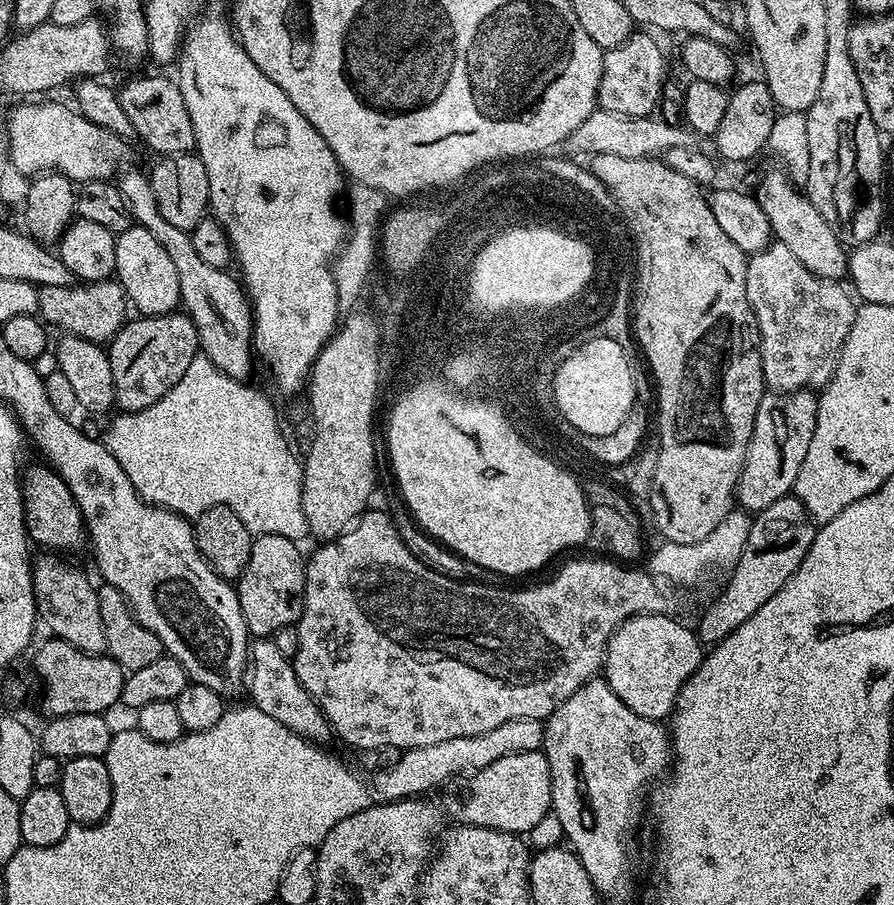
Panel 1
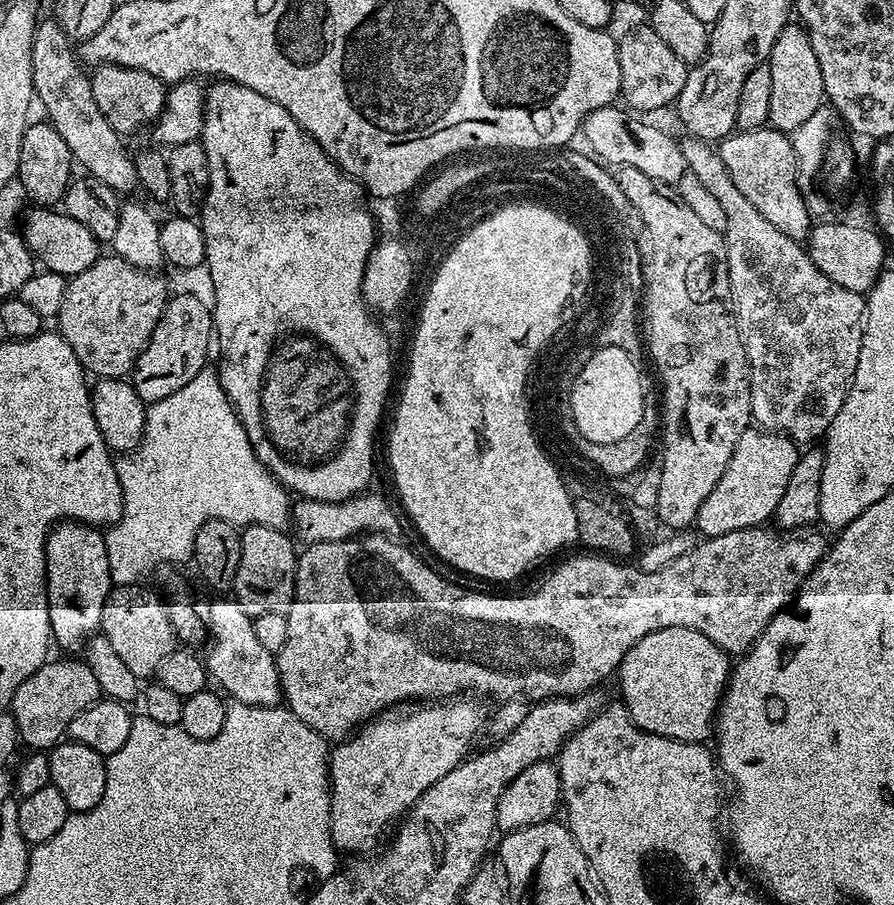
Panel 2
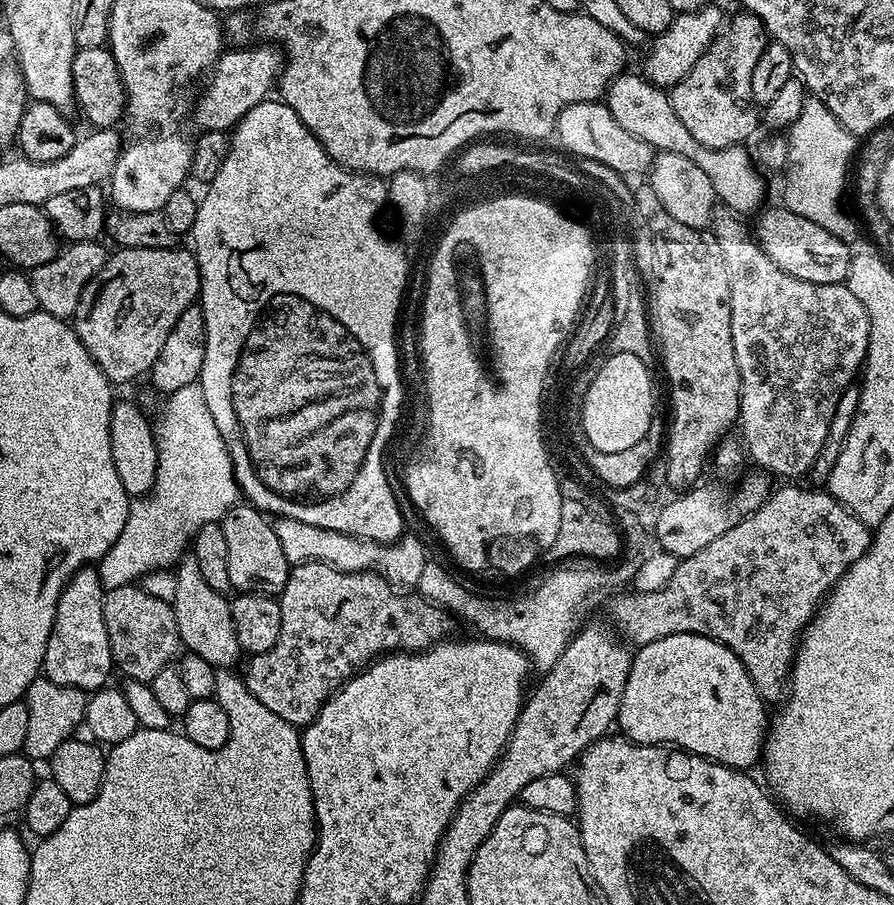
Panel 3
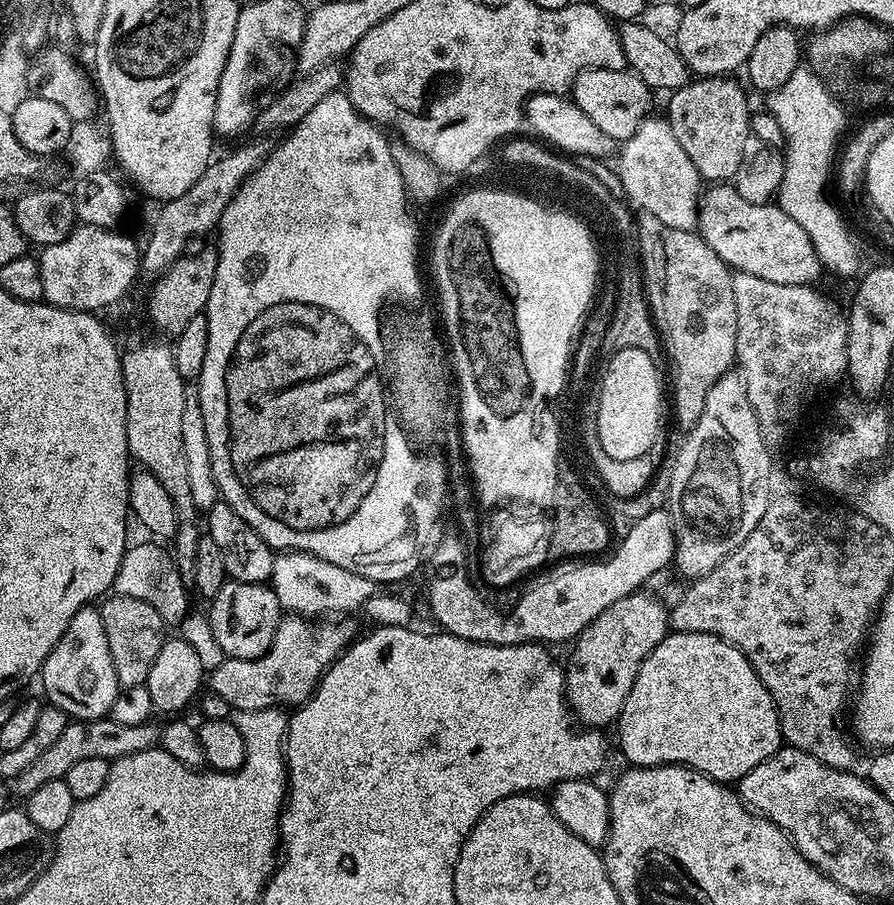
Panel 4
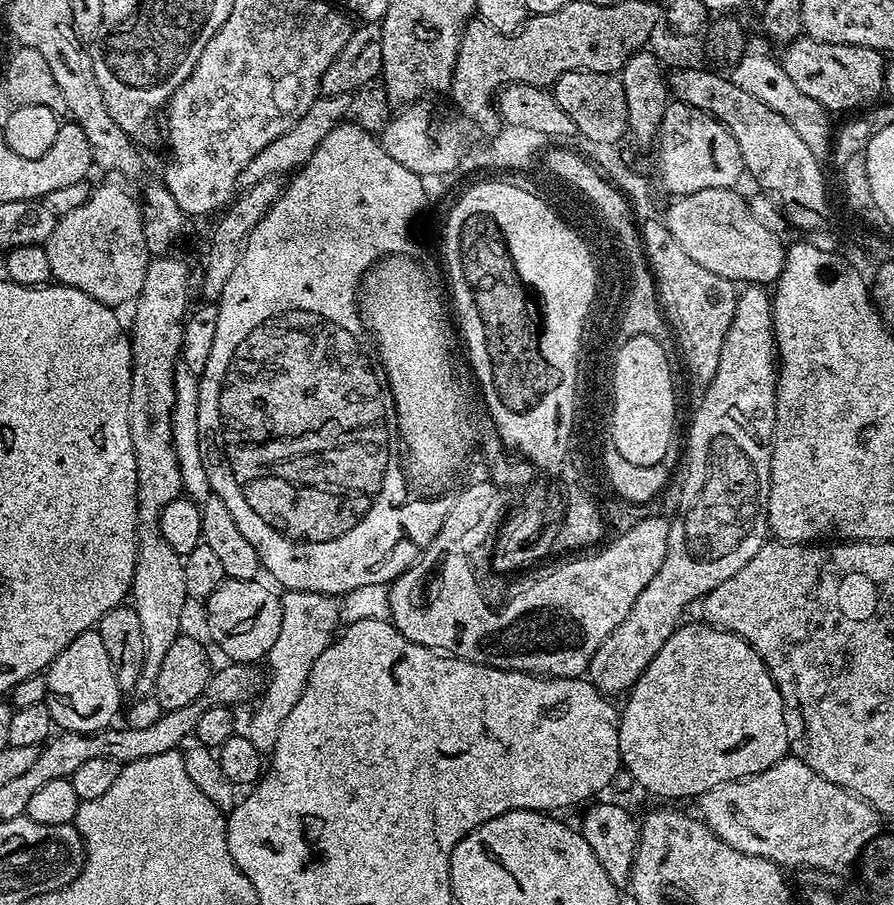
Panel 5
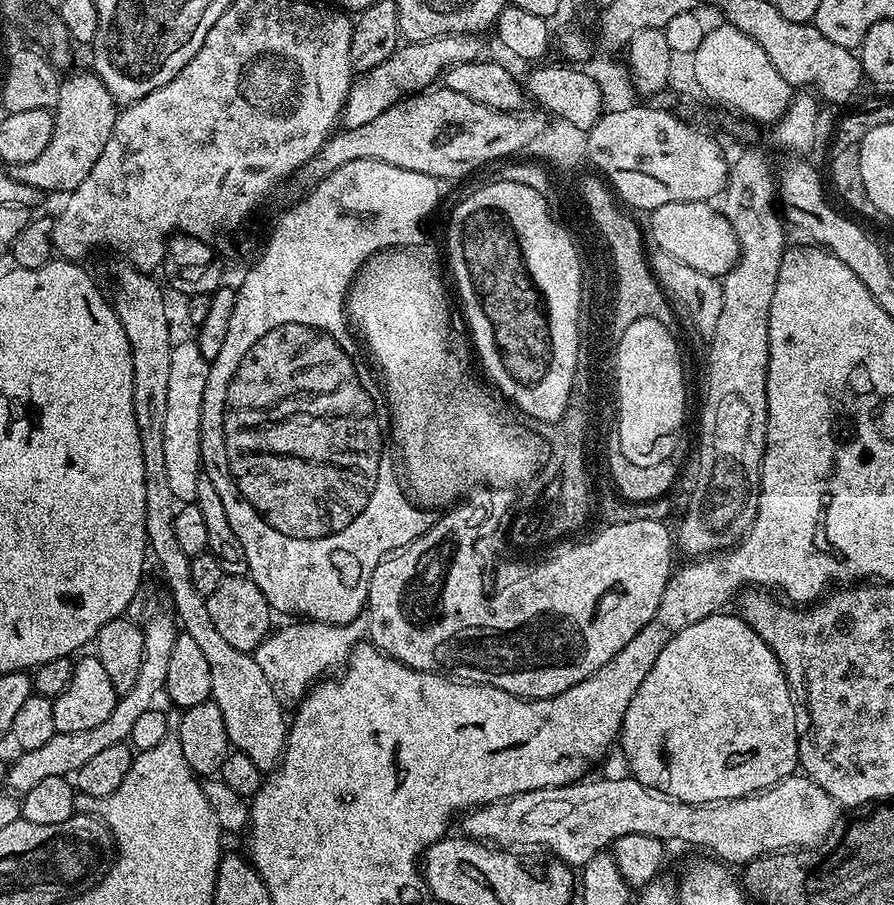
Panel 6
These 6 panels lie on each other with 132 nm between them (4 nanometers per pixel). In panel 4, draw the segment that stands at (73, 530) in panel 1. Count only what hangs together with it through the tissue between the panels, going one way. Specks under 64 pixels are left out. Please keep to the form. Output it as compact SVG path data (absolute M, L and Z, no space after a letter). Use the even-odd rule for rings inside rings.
M85 606L70 618L70 626L66 626L62 638L58 638L54 650L50 650L46 662L40 667L39 680L48 695L47 703L65 712L72 720L103 720L111 713L114 698L118 698L121 687L118 674L114 674L114 662L110 658L110 645L106 642L106 629L102 626L99 607Z

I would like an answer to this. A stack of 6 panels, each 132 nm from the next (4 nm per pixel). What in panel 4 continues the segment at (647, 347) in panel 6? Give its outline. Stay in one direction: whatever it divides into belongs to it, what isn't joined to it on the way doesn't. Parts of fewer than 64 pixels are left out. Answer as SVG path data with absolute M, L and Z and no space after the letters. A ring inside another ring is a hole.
M622 349L614 354L612 369L608 371L605 398L600 403L600 440L604 440L604 448L610 458L638 458L638 454L646 454L650 446L654 446L660 437L660 415L666 404L666 388L660 385L660 372L656 369L657 361L650 354L638 349Z

